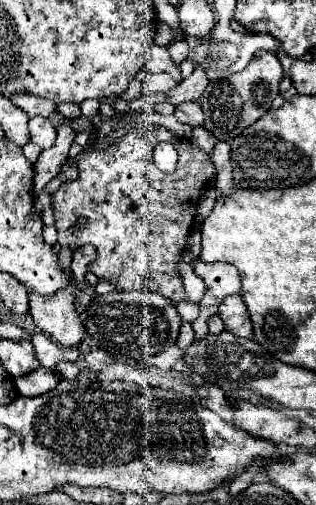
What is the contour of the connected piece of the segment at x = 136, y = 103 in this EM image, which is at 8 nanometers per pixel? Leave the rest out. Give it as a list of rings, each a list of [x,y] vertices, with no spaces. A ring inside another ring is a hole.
[[[138,95],[138,97],[136,97],[134,101],[130,101],[128,105],[130,105],[130,109],[136,111],[136,113],[150,113],[150,111],[152,111],[152,101],[150,101],[148,95]]]

